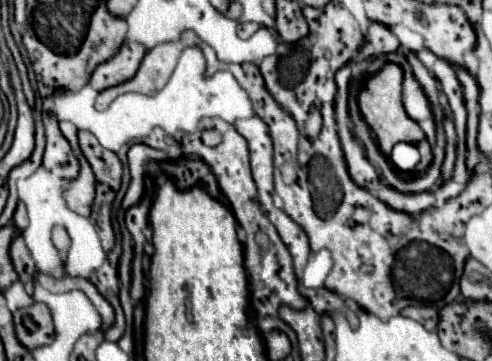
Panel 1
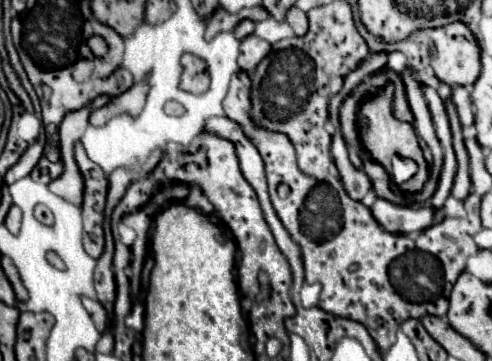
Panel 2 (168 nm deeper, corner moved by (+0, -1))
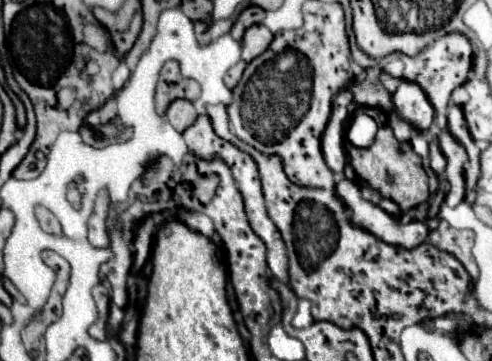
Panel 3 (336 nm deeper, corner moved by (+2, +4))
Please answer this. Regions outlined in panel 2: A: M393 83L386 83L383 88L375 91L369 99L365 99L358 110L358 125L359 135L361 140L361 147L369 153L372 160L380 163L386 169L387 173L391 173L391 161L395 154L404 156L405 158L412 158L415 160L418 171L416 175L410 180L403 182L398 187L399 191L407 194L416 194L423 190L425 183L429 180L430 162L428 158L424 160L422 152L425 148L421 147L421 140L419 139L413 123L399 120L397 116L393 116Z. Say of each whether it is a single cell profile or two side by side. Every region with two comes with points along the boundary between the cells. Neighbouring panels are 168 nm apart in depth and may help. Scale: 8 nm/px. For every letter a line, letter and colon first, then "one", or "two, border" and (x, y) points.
A: one

